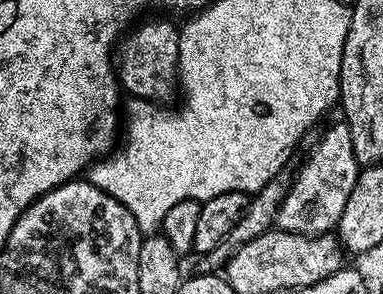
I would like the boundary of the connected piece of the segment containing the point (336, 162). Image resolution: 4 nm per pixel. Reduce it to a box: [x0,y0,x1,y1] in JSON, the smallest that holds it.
[275,122,361,236]

